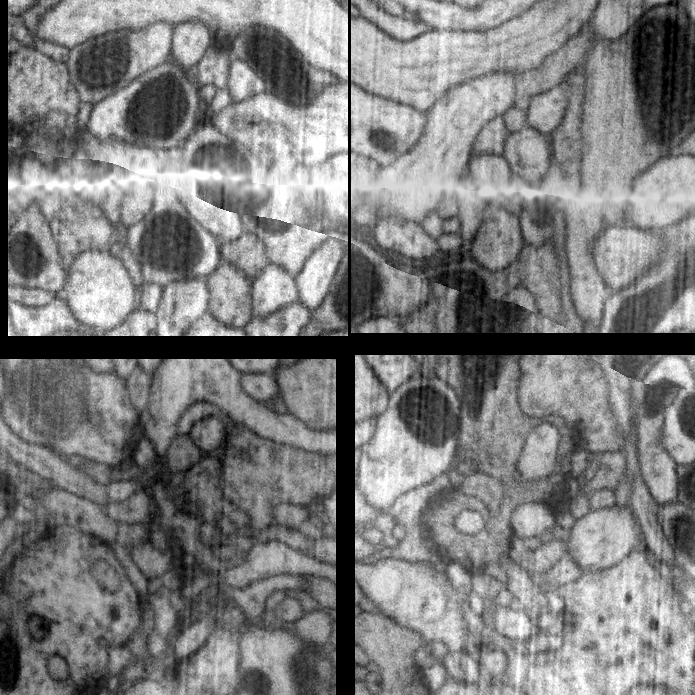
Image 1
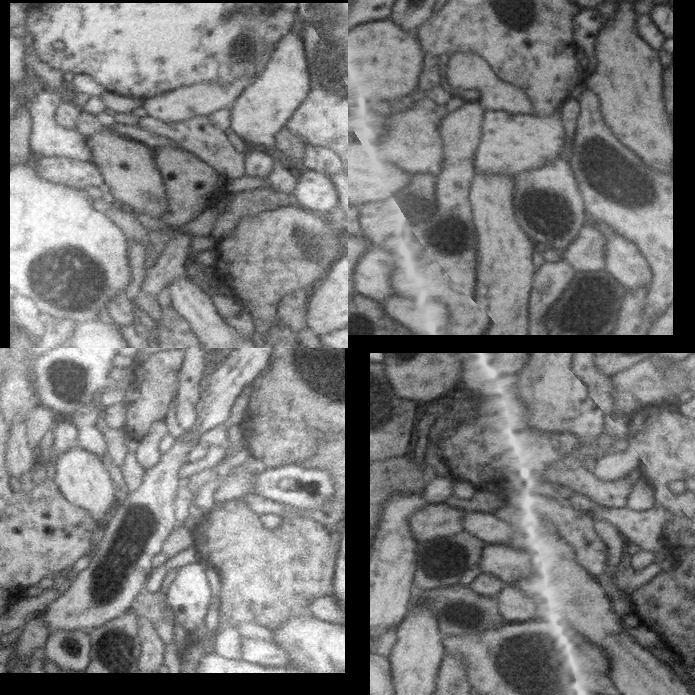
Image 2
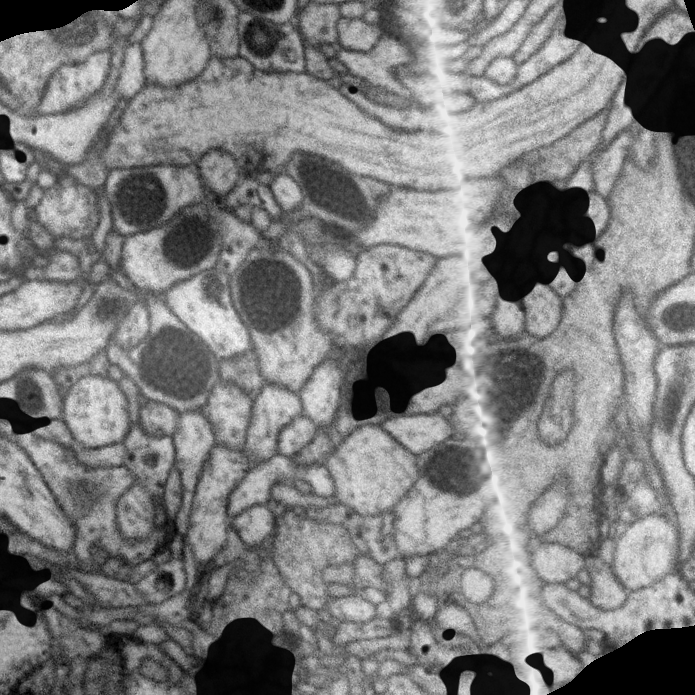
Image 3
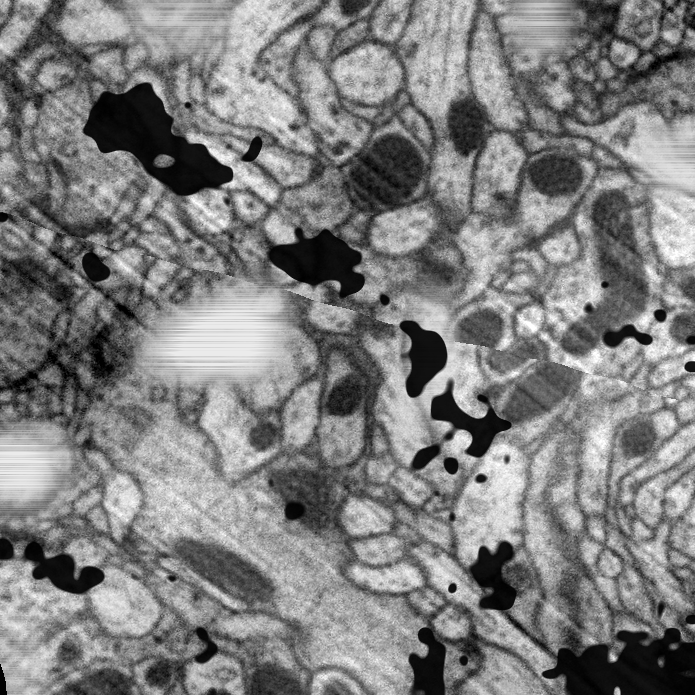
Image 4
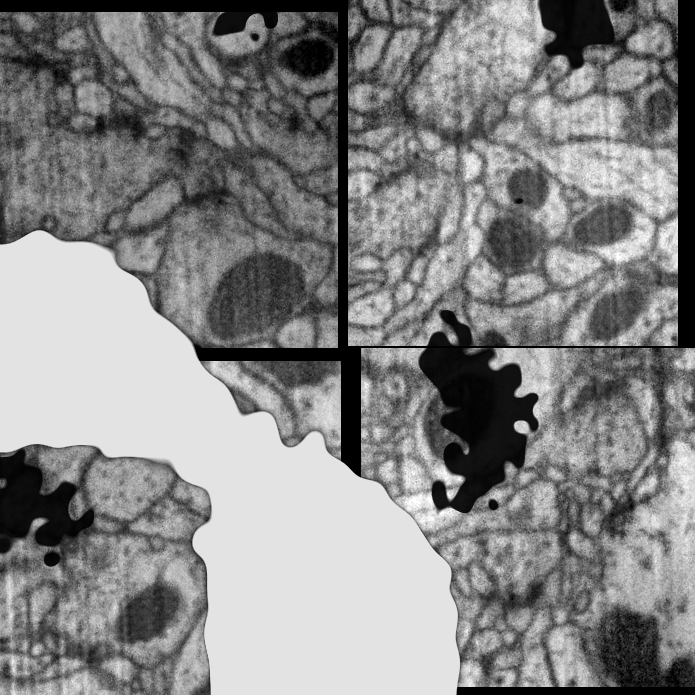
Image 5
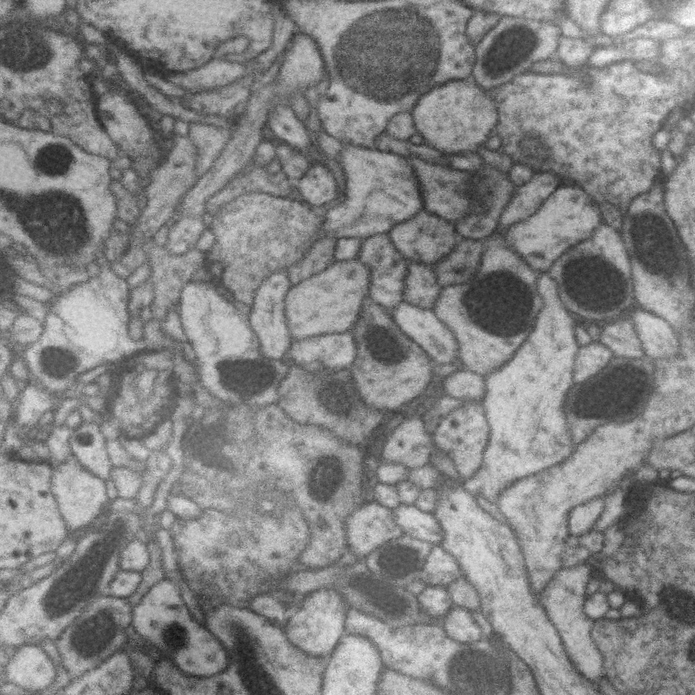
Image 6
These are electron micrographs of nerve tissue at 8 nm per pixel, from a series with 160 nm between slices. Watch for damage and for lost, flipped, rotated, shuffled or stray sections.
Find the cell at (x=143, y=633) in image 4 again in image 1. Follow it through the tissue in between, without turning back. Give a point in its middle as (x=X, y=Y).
(x=600, y=539)

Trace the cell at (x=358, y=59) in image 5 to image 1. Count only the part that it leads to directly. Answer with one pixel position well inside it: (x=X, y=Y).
(x=493, y=175)

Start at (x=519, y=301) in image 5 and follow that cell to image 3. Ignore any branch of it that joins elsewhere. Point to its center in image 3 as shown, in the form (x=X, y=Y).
(x=219, y=170)

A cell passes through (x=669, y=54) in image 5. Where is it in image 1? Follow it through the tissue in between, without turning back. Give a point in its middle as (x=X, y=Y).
(x=280, y=329)

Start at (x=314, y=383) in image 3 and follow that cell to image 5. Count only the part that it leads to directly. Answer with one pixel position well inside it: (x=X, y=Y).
(x=582, y=79)

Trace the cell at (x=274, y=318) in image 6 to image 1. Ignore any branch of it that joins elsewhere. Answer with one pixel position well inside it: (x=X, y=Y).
(x=189, y=373)

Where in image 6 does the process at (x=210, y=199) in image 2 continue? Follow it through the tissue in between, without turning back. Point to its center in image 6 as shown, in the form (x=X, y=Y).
(x=177, y=176)

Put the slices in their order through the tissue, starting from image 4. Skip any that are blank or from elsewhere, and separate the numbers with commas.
4, 3, 1, 6, 2, 5

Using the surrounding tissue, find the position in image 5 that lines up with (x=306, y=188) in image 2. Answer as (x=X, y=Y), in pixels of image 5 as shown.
(x=478, y=659)

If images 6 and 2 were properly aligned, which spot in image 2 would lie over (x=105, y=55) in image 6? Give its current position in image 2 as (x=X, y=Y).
(x=80, y=85)

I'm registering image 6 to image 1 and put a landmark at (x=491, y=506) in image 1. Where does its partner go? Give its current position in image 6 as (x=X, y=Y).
(x=149, y=417)

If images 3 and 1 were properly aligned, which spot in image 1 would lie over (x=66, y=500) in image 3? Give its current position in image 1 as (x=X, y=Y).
(x=27, y=397)

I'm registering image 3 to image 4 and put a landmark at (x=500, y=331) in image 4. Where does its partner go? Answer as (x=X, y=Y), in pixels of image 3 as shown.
(x=307, y=223)

